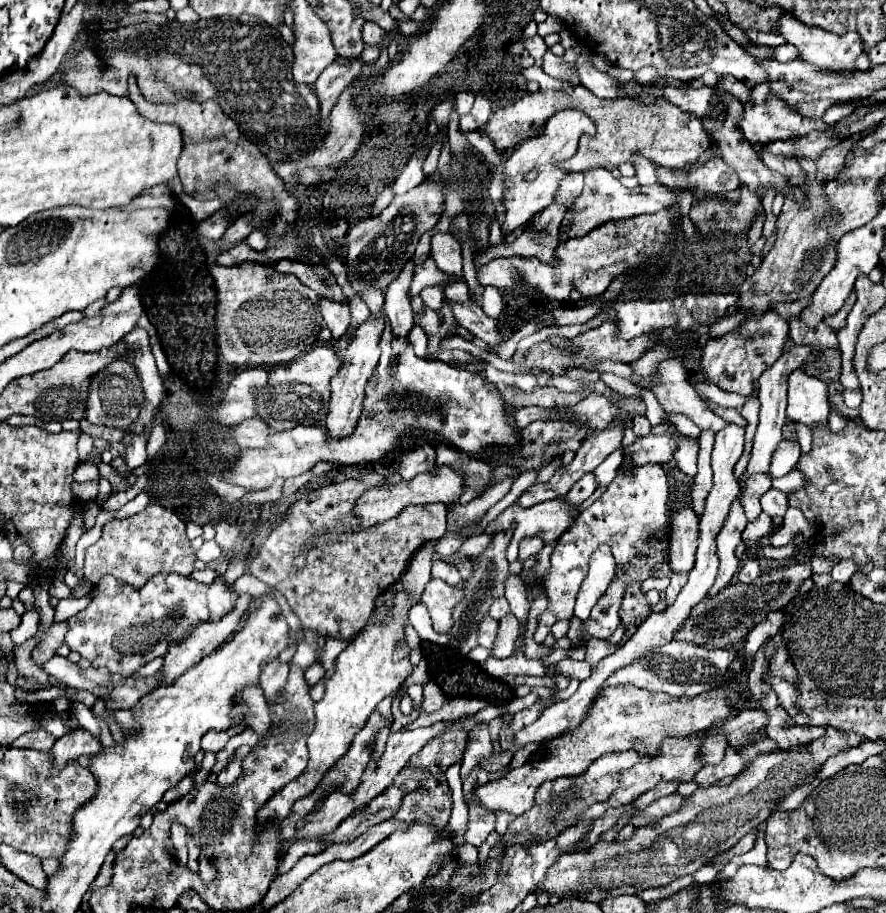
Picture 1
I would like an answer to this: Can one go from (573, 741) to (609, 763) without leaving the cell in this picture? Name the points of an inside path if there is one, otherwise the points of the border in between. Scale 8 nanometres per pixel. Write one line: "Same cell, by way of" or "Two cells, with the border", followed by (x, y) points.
Two cells, with the border (557, 778), (583, 774), (592, 762), (595, 762), (604, 754), (620, 753), (634, 749), (640, 751), (643, 755), (648, 755)

